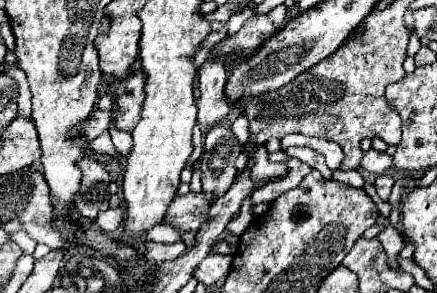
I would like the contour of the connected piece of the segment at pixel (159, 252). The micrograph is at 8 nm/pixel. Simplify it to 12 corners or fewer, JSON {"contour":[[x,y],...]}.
{"contour":[[183,241],[150,242],[145,247],[149,261],[169,261],[185,249]]}

